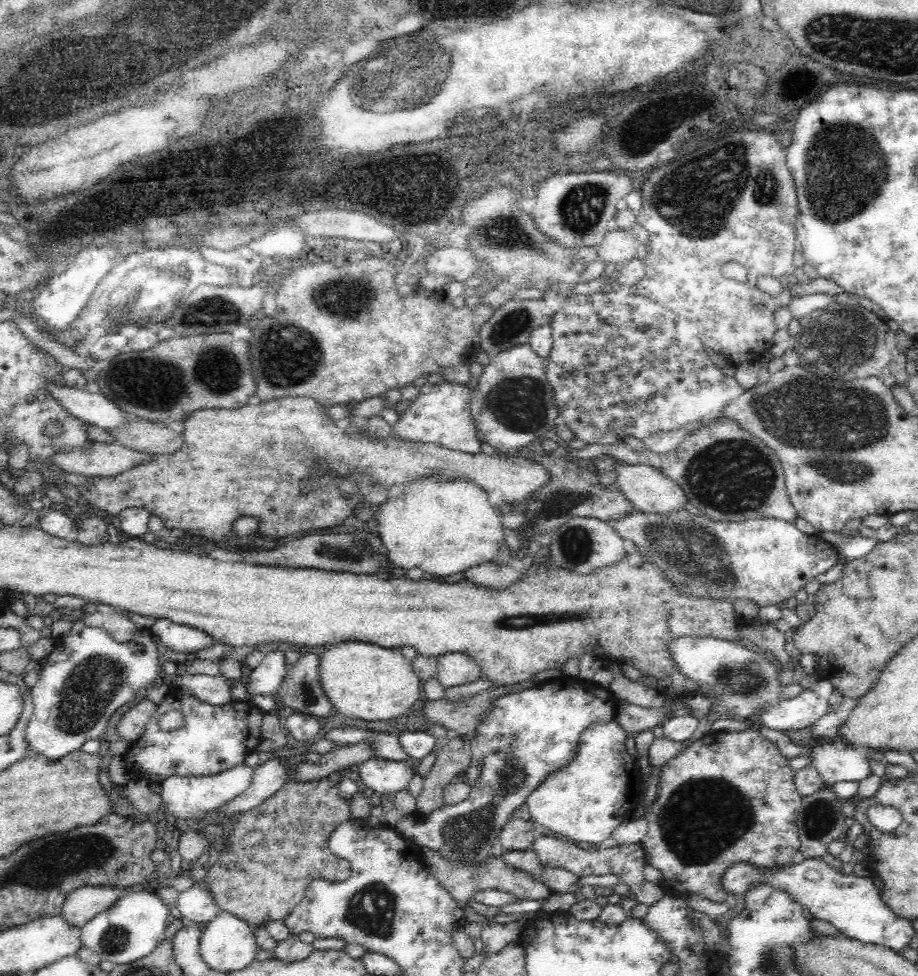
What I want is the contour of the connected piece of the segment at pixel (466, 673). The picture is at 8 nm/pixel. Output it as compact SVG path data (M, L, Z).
M452 652L437 657L435 677L445 689L448 689L480 679L481 668L472 657Z

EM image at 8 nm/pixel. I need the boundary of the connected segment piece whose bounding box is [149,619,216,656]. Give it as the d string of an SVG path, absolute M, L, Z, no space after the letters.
M158 619L149 630L150 634L157 636L160 642L173 656L190 655L212 645L216 640L208 637L208 634L187 625L175 624L167 619Z

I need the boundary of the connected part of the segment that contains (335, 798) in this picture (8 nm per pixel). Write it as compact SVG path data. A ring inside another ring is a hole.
M336 777L307 783L286 781L260 806L238 816L220 858L203 878L219 910L240 917L255 932L269 920L283 921L313 881L346 880L350 863L330 852L326 842L334 828L350 819L350 803L340 796Z

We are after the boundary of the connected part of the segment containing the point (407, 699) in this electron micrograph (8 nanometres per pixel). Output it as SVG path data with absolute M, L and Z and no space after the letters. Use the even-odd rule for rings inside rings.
M347 641L329 646L318 662L320 686L330 702L338 708L338 715L365 721L391 720L408 714L416 700L420 698L420 679L413 669L413 660L406 659L402 648L381 648L376 644Z

